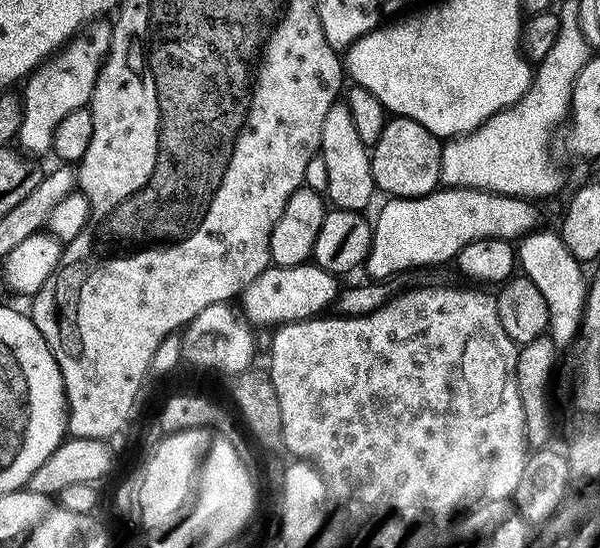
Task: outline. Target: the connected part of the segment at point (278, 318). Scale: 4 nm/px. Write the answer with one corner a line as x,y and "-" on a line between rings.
314,264
301,266
267,267
253,284
249,284
241,295
241,309
244,319
252,327
271,326
278,328
285,322
304,322
307,318
318,318
326,306
335,302
341,291
340,279
334,274
325,272

